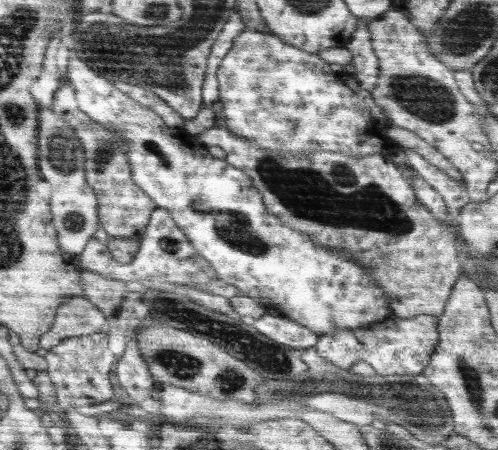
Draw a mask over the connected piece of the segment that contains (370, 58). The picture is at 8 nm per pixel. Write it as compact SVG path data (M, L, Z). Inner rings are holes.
M358 19L358 28L352 35L347 49L352 53L351 62L356 68L355 80L364 89L371 90L379 80L379 60L372 48L368 23L370 21Z

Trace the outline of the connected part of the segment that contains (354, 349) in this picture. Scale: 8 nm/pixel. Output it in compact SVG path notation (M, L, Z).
M420 315L414 319L400 319L390 316L389 319L373 326L323 335L313 348L320 358L340 369L349 369L358 361L366 361L380 376L420 374L426 369L430 355L439 341L438 319L435 317Z

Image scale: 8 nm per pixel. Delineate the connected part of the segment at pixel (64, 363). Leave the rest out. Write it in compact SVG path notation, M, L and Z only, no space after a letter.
M107 329L101 332L85 335L80 337L73 337L62 340L57 346L49 348L44 355L48 363L48 376L50 376L51 383L57 392L58 408L75 408L77 406L93 406L98 402L106 402L112 398L112 384L110 384L110 375L113 373L116 358L110 349L108 349Z

